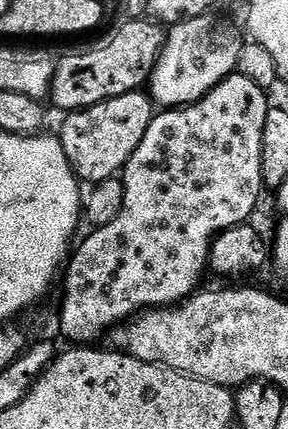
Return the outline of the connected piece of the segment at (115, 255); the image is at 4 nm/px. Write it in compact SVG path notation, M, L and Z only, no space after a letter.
M236 72L230 74L221 84L217 84L217 88L210 90L202 100L195 102L192 106L160 109L156 113L155 119L149 124L149 132L145 132L145 140L141 140L137 152L133 152L133 156L121 171L121 183L124 186L122 210L111 223L92 229L92 234L83 243L80 241L74 247L73 253L66 263L65 274L87 274L87 280L129 280L129 282L133 282L131 294L127 300L128 320L151 307L162 308L186 302L192 294L200 289L199 281L202 280L203 273L209 270L211 246L216 235L224 230L232 229L234 226L244 225L250 219L247 217L254 212L259 197L265 194L263 173L261 172L261 148L265 132L265 116L269 109L267 94L268 91L264 87L253 84L253 80L249 80L249 76Z

